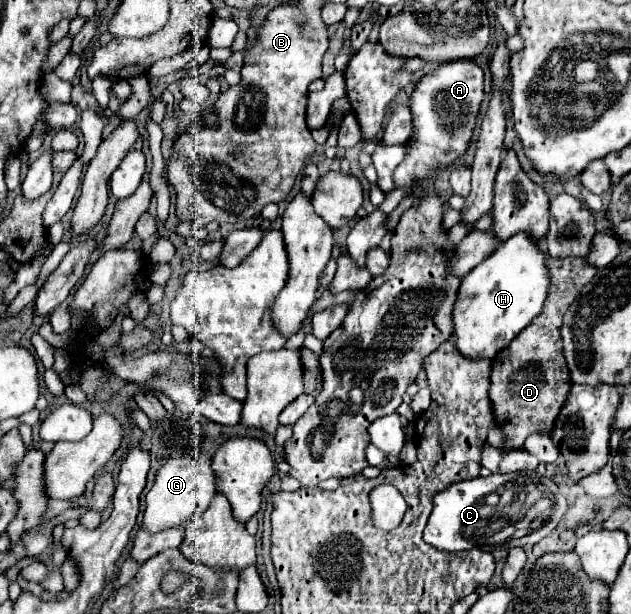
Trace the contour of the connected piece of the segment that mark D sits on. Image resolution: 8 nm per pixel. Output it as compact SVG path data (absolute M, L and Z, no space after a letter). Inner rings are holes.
M548 254L546 264L550 270L550 288L540 316L536 316L536 320L532 320L532 324L528 324L528 328L524 328L524 332L520 332L520 336L516 336L516 340L512 340L512 344L492 360L492 386L488 394L492 400L496 424L504 436L504 450L520 450L526 436L532 432L550 434L572 386L562 354L562 316L566 314L572 300L576 300L584 284L592 280L596 268L584 264L580 258L552 258Z

